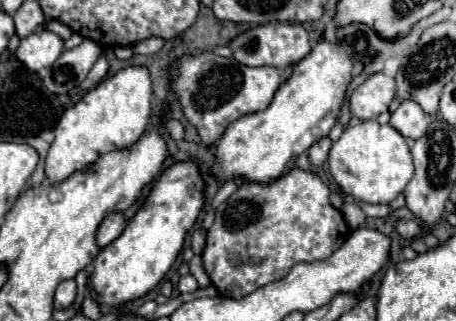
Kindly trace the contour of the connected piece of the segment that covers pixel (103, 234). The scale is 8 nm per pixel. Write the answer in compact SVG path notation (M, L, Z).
M109 213L99 229L97 229L97 235L95 235L95 243L99 247L105 247L109 245L111 241L115 241L115 237L119 237L119 233L123 231L123 225L127 225L127 219L123 217L123 213Z

